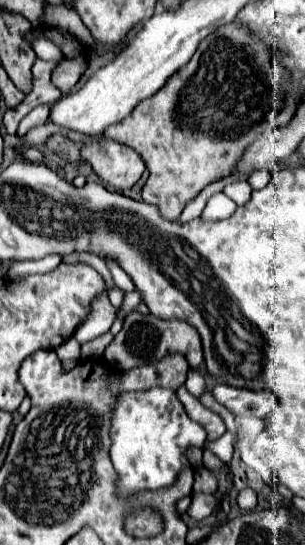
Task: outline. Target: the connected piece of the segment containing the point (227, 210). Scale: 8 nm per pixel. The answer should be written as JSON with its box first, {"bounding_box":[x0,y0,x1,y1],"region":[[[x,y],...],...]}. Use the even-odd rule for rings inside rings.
{"bounding_box":[201,193,237,219],"region":[[[217,193],[207,201],[201,217],[205,217],[205,219],[225,219],[225,217],[233,215],[235,209],[237,209],[237,205],[225,193]]]}

